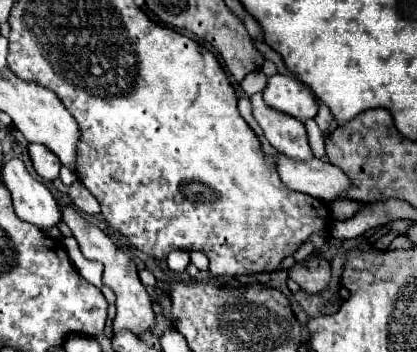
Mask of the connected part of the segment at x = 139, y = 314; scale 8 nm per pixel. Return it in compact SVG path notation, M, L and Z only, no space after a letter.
M63 207L63 221L69 225L69 229L73 231L73 237L77 239L79 243L79 249L81 253L87 257L87 259L93 259L93 261L99 261L103 263L105 271L103 271L103 283L107 287L111 287L115 291L115 307L117 307L117 315L113 319L113 331L119 333L123 329L129 329L133 331L135 335L143 335L147 329L153 327L155 323L155 315L153 315L153 301L149 297L149 293L145 291L143 283L139 281L139 275L137 275L137 267L135 263L131 261L131 257L127 257L125 253L119 251L119 247L93 223L85 221L73 207Z

